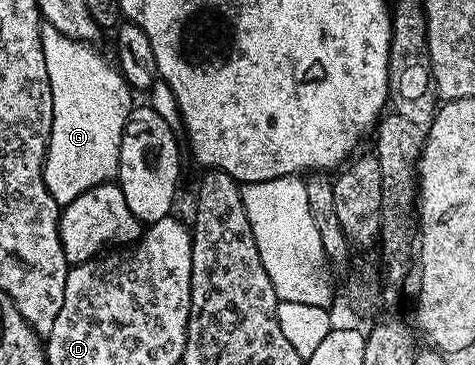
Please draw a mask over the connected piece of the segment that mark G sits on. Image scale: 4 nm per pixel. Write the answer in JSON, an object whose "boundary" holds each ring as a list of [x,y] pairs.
{"boundary":[[[45,25],[41,29],[41,44],[53,102],[45,184],[57,204],[64,205],[95,185],[116,180],[123,129],[129,122],[135,95],[116,66],[88,42],[72,39]]]}

